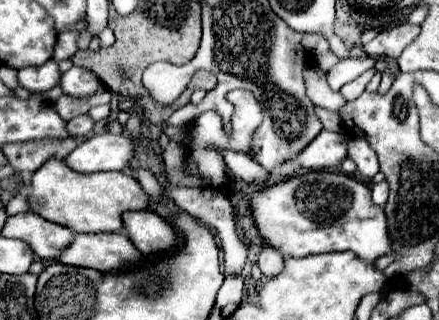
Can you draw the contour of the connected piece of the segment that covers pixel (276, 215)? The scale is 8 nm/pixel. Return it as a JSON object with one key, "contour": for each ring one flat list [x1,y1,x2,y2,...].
{"contour":[[205,111,189,129,197,141,193,147,187,149,189,165,197,169,217,189,231,189,233,193,243,195,251,203,261,237,281,255,307,257,315,253,353,251,363,261,375,263,379,257,389,255,393,251,383,207,375,205,371,201,369,187,355,181,353,177,345,177,329,171,311,171,307,175,295,177,279,185,271,185,267,189,255,189,249,183,233,177,233,173,225,169,225,161,221,159,219,153,197,153,197,147,205,147,205,145,217,145,229,149,233,147,231,135,223,131,219,113]]}

